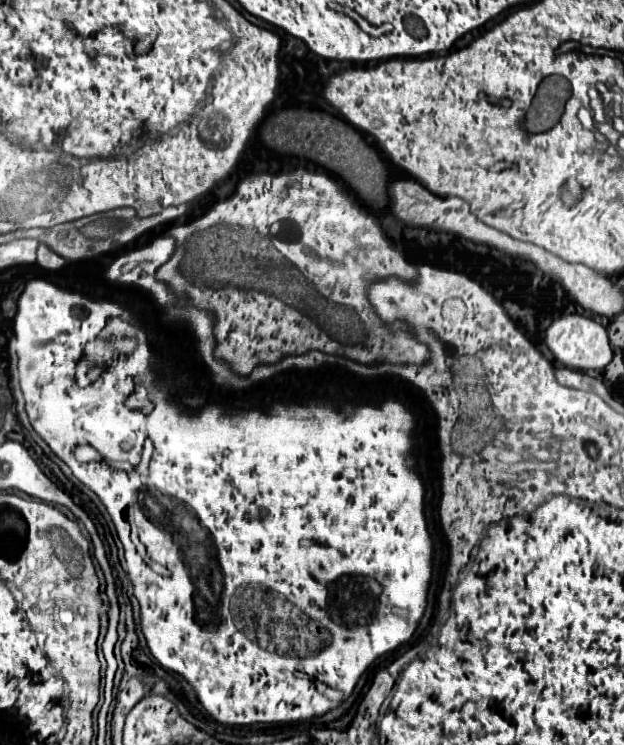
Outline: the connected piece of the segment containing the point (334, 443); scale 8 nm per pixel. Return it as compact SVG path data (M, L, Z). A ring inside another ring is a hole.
M32 279L32 281L30 281L30 283L28 283L28 285L26 285L26 289L24 289L24 293L22 293L22 295L20 295L20 299L18 299L18 313L16 313L16 317L14 317L14 333L16 333L16 353L18 353L18 373L20 373L20 387L22 387L22 393L24 393L24 399L26 399L26 413L28 413L28 419L30 419L30 425L32 425L32 427L34 427L34 431L36 431L36 433L38 433L38 435L40 435L40 437L42 437L42 439L44 439L44 443L46 443L46 445L48 445L48 447L50 447L50 449L52 449L52 453L54 453L54 455L56 455L56 457L60 457L60 459L62 459L62 461L64 461L64 463L66 463L66 465L68 465L68 467L70 467L70 469L72 469L72 473L74 473L74 475L76 475L76 477L78 477L78 479L80 479L80 481L82 481L82 483L84 483L84 485L86 485L86 487L90 487L90 489L92 489L92 491L94 491L94 493L96 493L96 495L98 495L98 497L100 497L100 501L102 501L102 503L104 503L104 505L106 505L106 509L108 509L108 513L110 513L110 517L112 517L112 521L114 521L114 525L116 525L116 531L118 531L118 537L120 537L120 541L122 541L122 545L124 545L124 555L126 555L126 563L128 563L128 575L130 575L130 579L132 579L132 583L134 583L134 595L136 595L136 597L138 597L138 601L140 601L140 617L142 617L142 631L144 631L144 637L146 637L146 643L148 643L148 649L150 649L150 653L152 653L152 655L154 655L154 657L156 657L156 659L158 659L158 663L160 663L160 665L162 665L162 667L166 667L166 669L170 669L170 671L176 671L176 673L180 673L180 675L182 675L182 677L184 677L184 679L186 679L186 681L188 681L188 683L190 683L190 685L192 685L192 687L194 687L194 691L196 691L196 695L198 695L198 699L200 699L200 703L202 703L202 705L204 705L204 709L206 709L206 711L208 711L208 713L210 713L210 715L212 715L212 717L214 717L214 719L216 719L216 721L220 721L220 723L228 723L228 725L252 725L252 723L292 723L292 721L300 721L300 719L310 719L310 717L316 717L316 715L324 715L324 713L326 713L326 711L330 711L330 709L332 709L332 707L336 707L336 703L334 703L334 701L330 701L330 699L328 699L328 697L324 697L324 695L322 695L322 693L320 693L320 691L318 691L318 689L316 689L316 683L314 683L314 681L320 681L320 683L324 683L324 685L328 685L328 687L332 687L332 689L336 689L336 691L342 691L342 693L352 693L352 689L354 689L354 685L356 685L356 683L358 683L358 679L360 679L360 675L362 675L362 673L364 673L364 671L366 671L366 669L368 669L368 667L370 667L370 663L372 663L372 661L374 661L374 659L376 659L376 657L380 657L380 655L382 655L382 653L388 653L388 651L392 651L392 649L396 649L396 647L398 647L398 645L402 645L402 643L404 643L404 641L408 641L408 639L410 639L410 637L412 637L412 633L414 633L414 631L416 631L416 627L418 627L418 621L420 621L420 617L422 617L422 613L424 613L424 609L426 609L426 593L428 593L428 585L430 585L430 577L432 577L432 553L434 553L434 547L432 547L432 539L430 539L430 535L428 535L428 529L426 529L426 521L424 521L424 485L422 485L422 479L420 479L420 477L418 477L418 473L416 473L416 467L414 467L414 465L416 465L416 463L414 463L414 457L412 457L412 449L414 449L414 437L412 437L412 431L414 431L414 425L416 425L416 423L414 423L414 417L412 417L412 413L410 413L410 411L408 411L408 409L406 409L406 407L404 407L404 405L402 405L402 403L400 403L400 401L398 401L398 399L386 399L386 401L384 401L384 403L382 403L382 405L378 405L378 407L376 407L376 405L350 405L350 403L340 403L340 399L334 399L334 401L324 401L324 399L310 399L310 401L306 401L306 403L272 403L272 405L270 405L270 407L268 407L268 409L266 409L266 411L256 411L256 409L252 409L252 411L230 411L230 409L226 409L226 407L222 407L222 405L208 405L208 407L204 407L204 409L202 409L202 411L200 411L200 413L196 413L196 415L186 415L186 413L184 413L184 411L182 411L182 407L180 407L180 405L178 405L178 403L176 403L176 401L174 401L174 397L172 397L172 395L170 395L170 389L168 389L168 387L164 387L164 391L160 391L160 393L158 393L158 395L156 395L156 397L158 397L158 399L154 399L154 397L152 397L152 405L150 405L150 413L144 413L144 411L142 411L142 409L130 409L130 407L126 407L126 399L128 399L128 397L130 397L130 395L134 395L134 383L132 383L132 385L120 385L120 383L122 383L122 381L120 381L120 373L118 373L118 363L108 363L108 367L106 367L106 371L104 371L104 373L102 373L102 377L100 377L100 379L98 379L98 381L94 381L94 383L92 383L92 385L88 385L88 387L84 387L84 389L82 389L82 387L78 387L78 385L76 385L76 365L78 365L78 361L80 361L80 357L82 357L82 347L84 347L84 343L86 343L86 341L92 341L92 339L96 339L96 337L98 337L98 335L100 335L100 331L102 331L102 329L104 329L104 327L106 327L106 313L100 313L100 307L98 307L98 303L96 303L96 305L94 305L94 301L92 301L92 299L88 299L88 297L84 297L84 295L82 295L82 293L76 293L76 291L70 291L70 289L62 289L62 287L56 287L56 285L52 285L52 283L48 283L48 281L44 281L44 279ZM78 445L92 445L92 447L94 447L94 449L96 449L96 451L98 451L98 453L100 453L100 455L102 455L102 461L94 461L94 463L88 463L88 465L82 465L82 463L78 463L78 461L76 461L76 457L74 457L74 449L76 449L76 447L78 447ZM122 461L128 461L128 463L130 463L130 465L132 465L132 467L134 467L134 471L130 471L130 473L124 473L124 471L116 471L116 469L114 469L114 467L112 467L112 465L114 465L114 463L122 463ZM258 501L262 501L262 503L266 503L266 507L264 507L264 509L261 509L261 507L260 507L260 508L258 508ZM132 521L134 521L134 525L136 525L136 529L138 529L138 541L140 541L140 543L142 543L142 545L144 545L144 549L146 549L146 557L148 557L148 561L152 561L152 563L154 563L154 565L162 565L162 567L164 567L164 571L156 571L156 569L154 569L154 567L152 567L152 565L150 565L150 563L146 563L146 561L144 561L144 559L142 559L142 555L140 555L140 553L138 553L138 549L136 549L136 545L134 545L134 543L132 543L132 537L130 537L130 533L132 533ZM254 539L258 539L258 543L262 543L262 547L266 547L266 549L264 549L264 551L254 551ZM326 637L328 637L328 643L326 643L326 645L324 645L324 647L322 647L322 649L302 649L302 651L300 651L300 649L298 649L298 647L300 647L300 645L304 645L304 643L306 643L306 645L308 645L308 643L310 643L310 645L312 645L312 643L314 643L314 647L316 647L316 639L320 639L320 641L324 641L324 639L326 639Z

